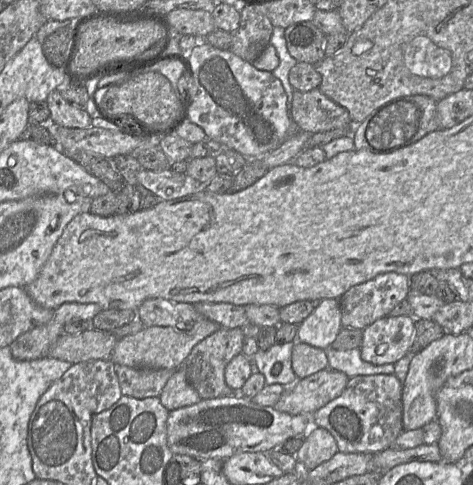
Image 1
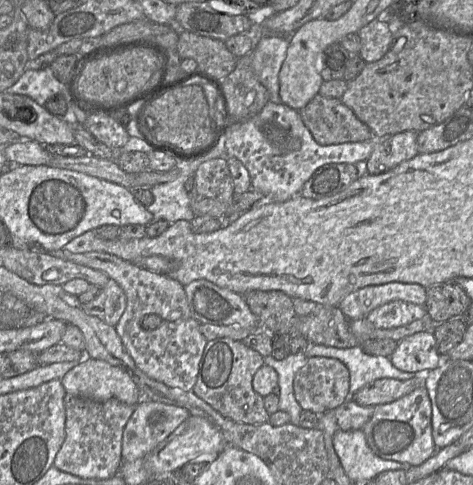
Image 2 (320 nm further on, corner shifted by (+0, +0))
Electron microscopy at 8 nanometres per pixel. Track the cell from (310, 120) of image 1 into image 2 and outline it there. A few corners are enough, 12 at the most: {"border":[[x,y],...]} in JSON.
{"border":[[317,94],[298,111],[320,145],[373,134],[340,99]]}

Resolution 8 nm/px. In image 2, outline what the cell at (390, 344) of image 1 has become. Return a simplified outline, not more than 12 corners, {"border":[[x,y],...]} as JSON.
{"border":[[432,330],[400,340],[397,369],[425,375],[442,359]]}

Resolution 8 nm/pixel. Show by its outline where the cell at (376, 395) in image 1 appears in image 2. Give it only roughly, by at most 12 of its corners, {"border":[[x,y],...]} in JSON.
{"border":[[425,385],[374,406],[362,427],[382,459],[424,463],[438,449]]}

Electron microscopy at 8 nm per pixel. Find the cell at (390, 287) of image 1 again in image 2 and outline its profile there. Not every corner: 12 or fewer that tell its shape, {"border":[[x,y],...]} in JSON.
{"border":[[396,300],[372,310],[377,328],[408,325],[426,315],[424,306]]}

